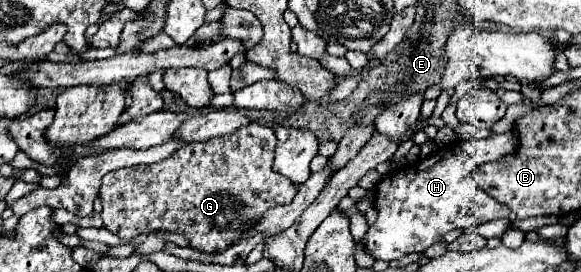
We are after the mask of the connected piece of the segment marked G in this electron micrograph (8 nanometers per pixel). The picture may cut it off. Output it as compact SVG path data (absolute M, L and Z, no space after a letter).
M250 123L236 129L234 133L198 145L186 145L160 163L114 169L106 173L100 187L100 199L104 205L104 227L110 233L118 235L122 243L132 241L142 233L152 233L154 229L166 229L186 235L190 239L190 247L196 251L202 251L206 255L222 253L230 245L234 245L238 237L242 237L242 229L250 225L250 219L258 217L258 213L264 213L274 205L284 205L286 201L292 201L294 193L298 191L294 189L294 185L290 185L290 181L286 181L286 177L278 177L278 173L272 171L274 145L276 137L272 127Z

